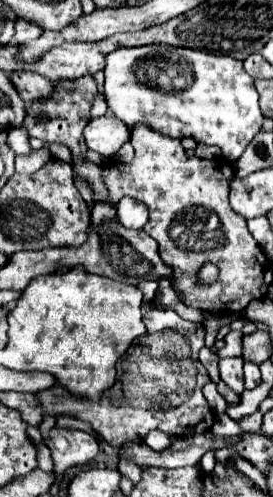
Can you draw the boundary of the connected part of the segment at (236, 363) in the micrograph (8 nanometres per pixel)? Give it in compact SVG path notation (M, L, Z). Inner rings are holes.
M233 357L233 359L221 359L219 361L219 369L221 369L221 381L235 391L237 395L243 393L243 359L241 357Z

